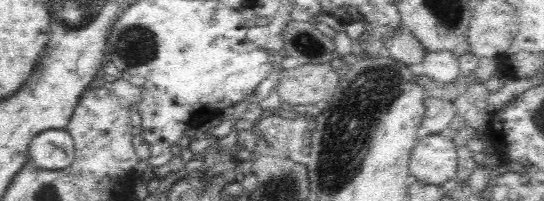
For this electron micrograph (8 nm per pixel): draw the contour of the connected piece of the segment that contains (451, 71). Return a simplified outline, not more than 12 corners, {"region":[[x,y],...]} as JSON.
{"region":[[450,50],[429,52],[419,72],[437,84],[455,84],[461,65]]}

